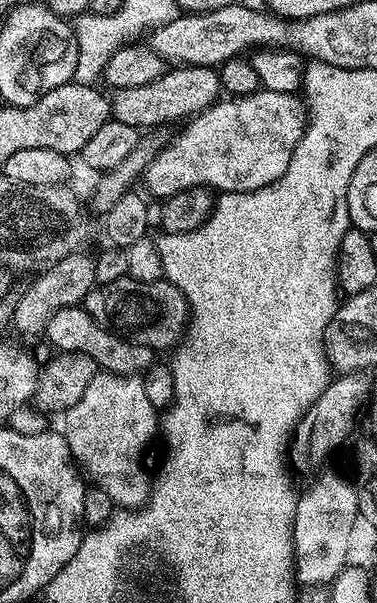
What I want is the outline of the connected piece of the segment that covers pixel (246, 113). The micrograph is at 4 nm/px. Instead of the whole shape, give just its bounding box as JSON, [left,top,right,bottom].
[145,89,308,201]

